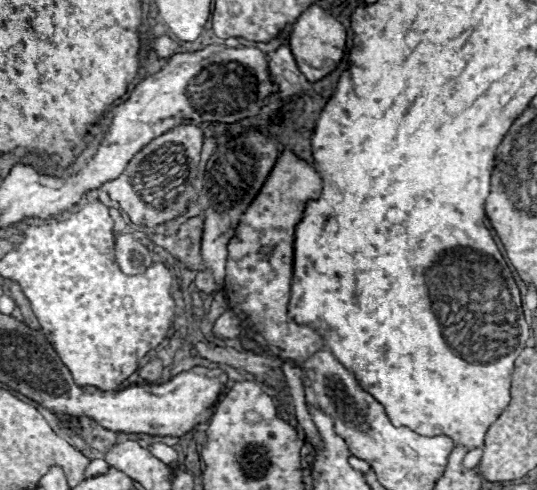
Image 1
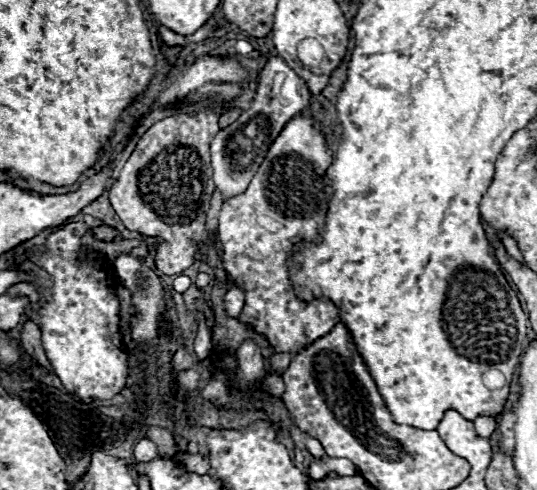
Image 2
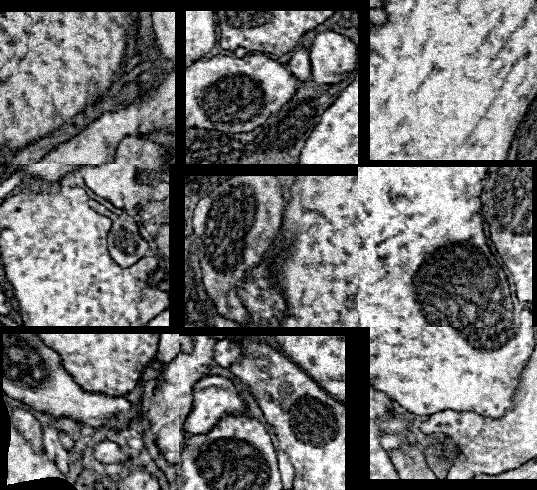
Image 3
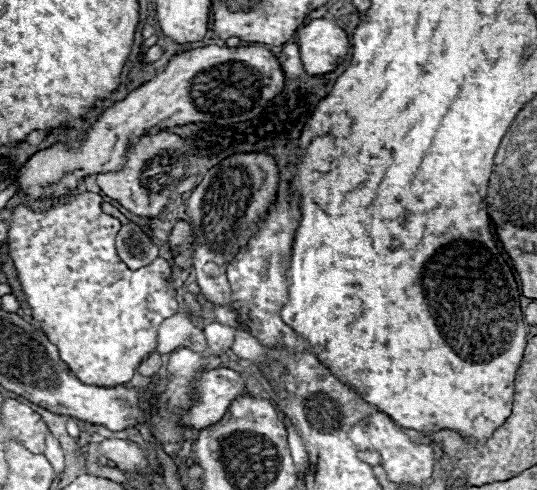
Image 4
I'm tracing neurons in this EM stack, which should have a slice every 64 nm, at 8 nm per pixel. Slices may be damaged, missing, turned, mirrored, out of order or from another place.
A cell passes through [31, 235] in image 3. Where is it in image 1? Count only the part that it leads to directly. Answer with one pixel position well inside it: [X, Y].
[101, 323]

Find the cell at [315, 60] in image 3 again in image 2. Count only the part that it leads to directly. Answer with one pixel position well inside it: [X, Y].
[305, 11]

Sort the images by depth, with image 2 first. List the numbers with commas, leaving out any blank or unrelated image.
2, 1, 4, 3

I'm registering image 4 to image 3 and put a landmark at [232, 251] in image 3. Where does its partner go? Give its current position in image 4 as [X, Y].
[226, 238]

